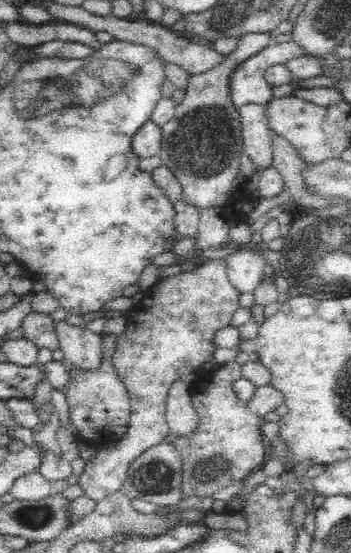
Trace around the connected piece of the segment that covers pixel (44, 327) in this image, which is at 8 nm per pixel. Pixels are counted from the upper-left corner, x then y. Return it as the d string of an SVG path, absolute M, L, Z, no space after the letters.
M32 310L22 323L23 337L36 344L38 349L46 347L54 351L59 349L59 341L54 329L56 322L51 315L44 315Z

